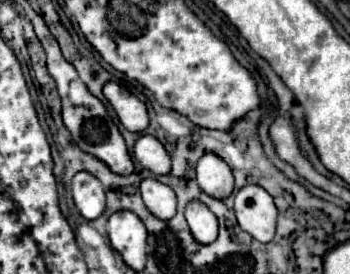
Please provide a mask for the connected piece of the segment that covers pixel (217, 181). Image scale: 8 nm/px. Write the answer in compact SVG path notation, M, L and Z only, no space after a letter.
M204 154L196 164L198 184L212 198L228 198L234 190L234 176L230 166L216 154Z

